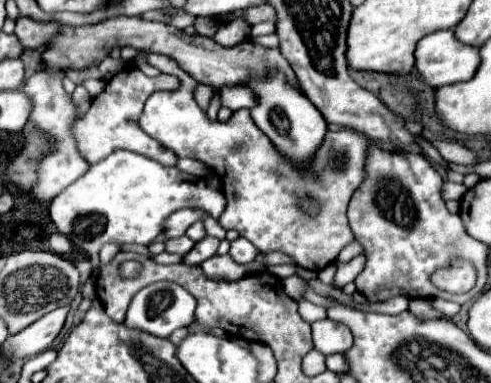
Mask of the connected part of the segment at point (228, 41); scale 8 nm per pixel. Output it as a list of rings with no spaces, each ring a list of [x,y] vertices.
[[[235,18],[229,22],[223,22],[217,30],[217,34],[213,36],[221,46],[235,46],[241,44],[249,38],[249,24],[243,18]]]

